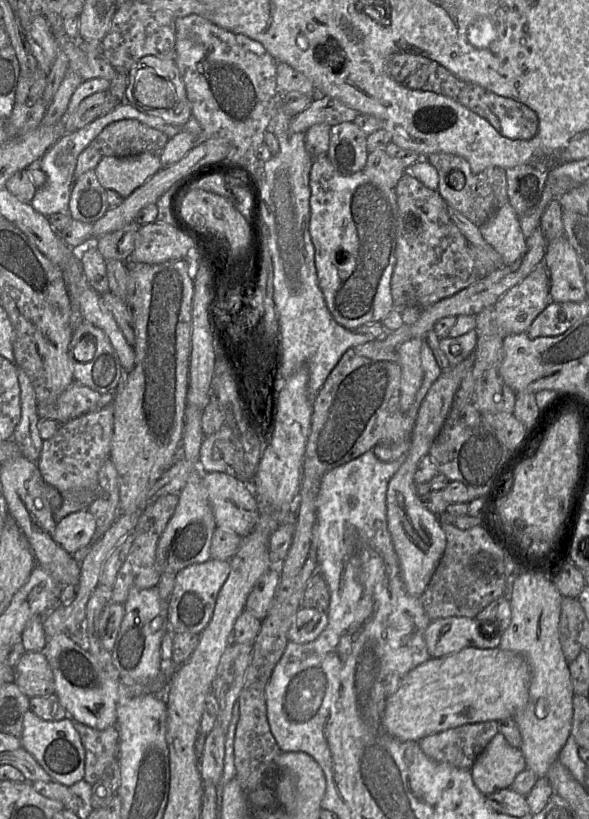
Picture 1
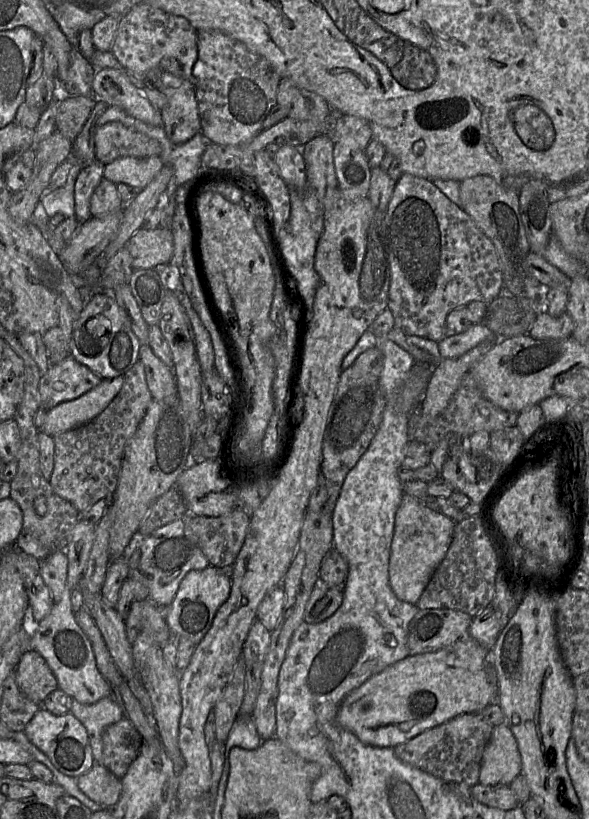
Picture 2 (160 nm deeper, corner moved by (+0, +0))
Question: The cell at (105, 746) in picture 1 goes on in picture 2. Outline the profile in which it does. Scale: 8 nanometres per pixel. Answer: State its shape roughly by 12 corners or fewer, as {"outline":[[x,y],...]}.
{"outline":[[110,696],[88,705],[73,700],[70,713],[87,731],[95,764],[103,731],[124,717]]}

